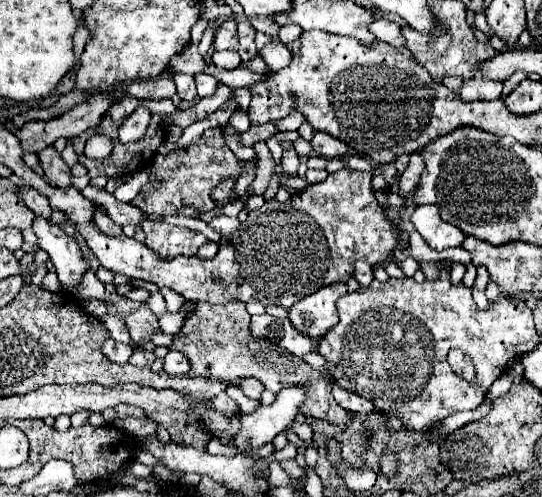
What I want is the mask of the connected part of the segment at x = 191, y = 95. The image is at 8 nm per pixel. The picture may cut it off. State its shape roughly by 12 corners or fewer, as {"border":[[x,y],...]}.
{"border":[[174,74],[178,96],[182,100],[196,100],[194,76]]}

